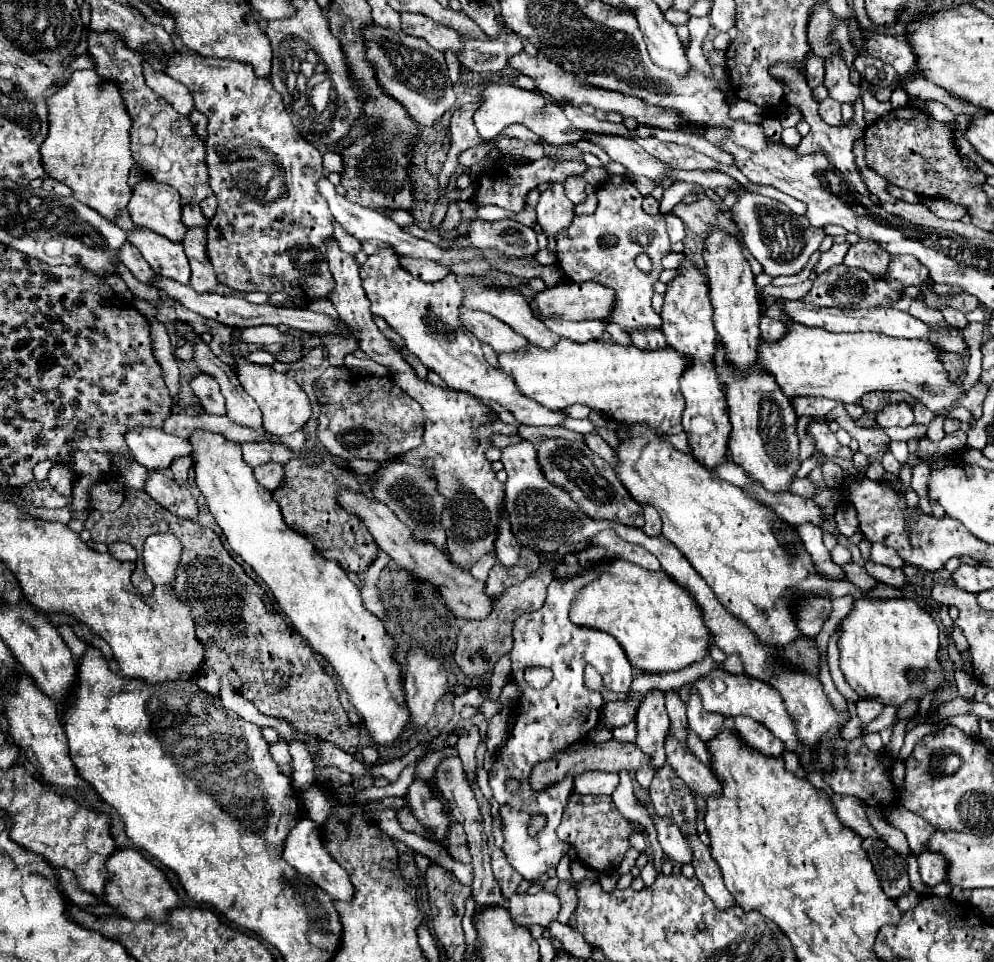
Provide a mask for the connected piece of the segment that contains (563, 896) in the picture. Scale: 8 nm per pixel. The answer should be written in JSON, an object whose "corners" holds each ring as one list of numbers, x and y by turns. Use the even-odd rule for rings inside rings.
{"corners":[[560,881,558,887,556,887,556,895,560,897,560,903,562,903,558,921,568,923,568,917,570,917,572,909,576,909,576,891,574,891,572,883,570,881]]}

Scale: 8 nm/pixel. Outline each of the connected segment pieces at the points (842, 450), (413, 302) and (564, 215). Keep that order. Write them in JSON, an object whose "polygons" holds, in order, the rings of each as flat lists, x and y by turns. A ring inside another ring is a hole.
{"polygons":[[[812,421,808,425,808,433,814,437,814,449,816,449,816,453,822,453,826,457,844,457,844,459,850,459,854,455,854,451,850,451,848,447,842,447,838,443,836,435,828,429,826,423]],[[380,249,368,257,360,269,362,287,372,303,372,313,386,319,386,323,404,339,410,353,414,353,428,369,438,373,452,389,470,393,480,399,494,399,504,409,508,409,524,425,560,425,566,415,552,413,528,397,520,397,512,379,500,369,490,367,484,359,478,339,460,325,458,307,462,305,464,291,458,277,446,277,444,281,432,285,416,281,410,273,404,273,398,265,398,255,392,249]],[[552,183,542,195,536,205,538,211,538,223,544,229,544,235,554,237,556,233,568,229,568,225,574,219,572,201,564,195,562,183]]]}

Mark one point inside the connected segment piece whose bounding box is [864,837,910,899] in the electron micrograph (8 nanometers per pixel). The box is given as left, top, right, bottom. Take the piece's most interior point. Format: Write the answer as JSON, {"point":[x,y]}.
{"point":[892,870]}

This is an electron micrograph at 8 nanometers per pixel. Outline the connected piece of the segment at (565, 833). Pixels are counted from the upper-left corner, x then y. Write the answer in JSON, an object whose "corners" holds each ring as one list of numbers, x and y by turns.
{"corners":[[572,793,568,797,562,823,556,829,558,837,574,847,578,861,598,873,610,873,618,869,624,853,630,849,628,837,632,831,634,827,614,807,610,795,580,795,580,793]]}

